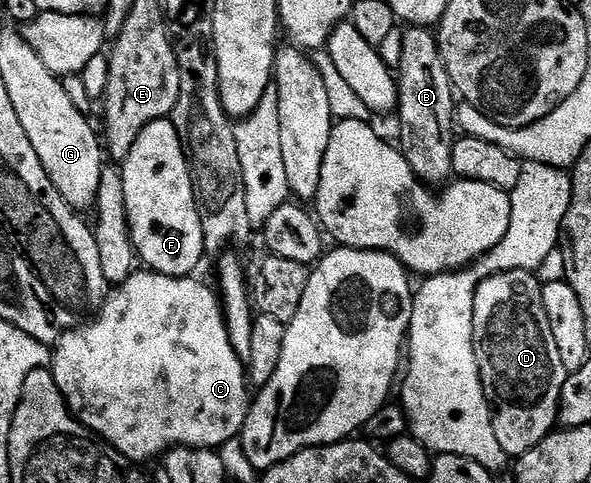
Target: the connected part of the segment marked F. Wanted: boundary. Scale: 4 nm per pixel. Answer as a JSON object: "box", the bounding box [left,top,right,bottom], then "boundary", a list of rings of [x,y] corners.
{"box":[122,119,206,279],"boundary":[[[159,119],[146,129],[134,141],[134,149],[122,161],[124,188],[126,189],[126,213],[128,214],[128,232],[132,234],[132,244],[136,246],[139,262],[145,268],[160,275],[169,275],[179,279],[191,276],[192,271],[206,255],[200,209],[196,194],[192,188],[192,178],[188,168],[188,156],[176,132],[176,126],[168,119]]]}

